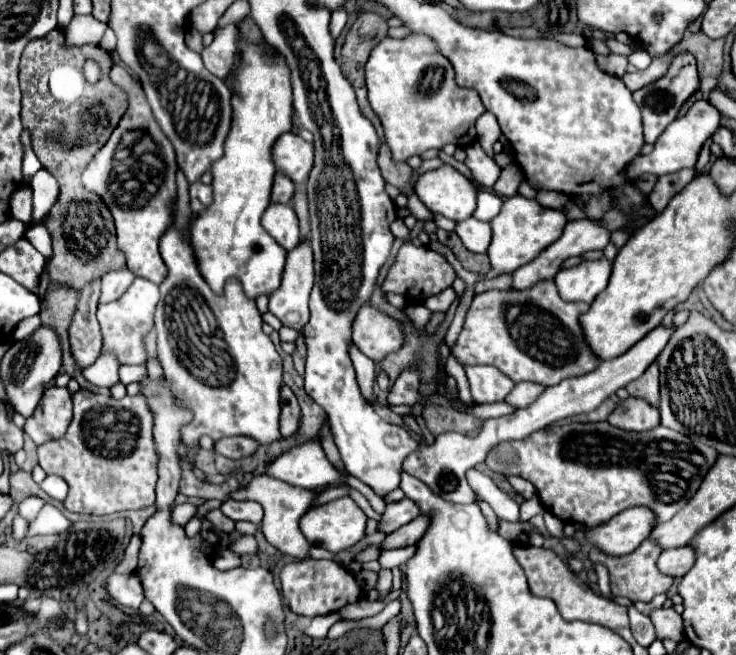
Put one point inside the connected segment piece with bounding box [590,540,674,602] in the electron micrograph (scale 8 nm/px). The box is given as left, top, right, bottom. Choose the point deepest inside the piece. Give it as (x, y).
(636, 576)

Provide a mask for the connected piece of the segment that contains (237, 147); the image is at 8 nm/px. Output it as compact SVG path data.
M238 32L240 68L232 76L232 126L224 142L224 156L212 162L214 200L204 214L190 224L190 244L198 270L212 292L222 294L228 278L238 278L248 298L270 296L280 286L286 250L262 228L260 218L270 204L276 166L272 146L284 132L292 130L292 82L284 56L268 44L246 42Z

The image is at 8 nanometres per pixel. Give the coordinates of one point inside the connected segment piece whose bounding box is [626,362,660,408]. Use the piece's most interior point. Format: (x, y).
(646, 387)

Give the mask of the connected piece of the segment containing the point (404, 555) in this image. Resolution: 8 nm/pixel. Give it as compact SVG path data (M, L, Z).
M406 546L406 548L396 548L396 550L388 550L382 552L378 562L382 568L396 568L396 566L404 566L412 556L416 554L416 546Z

